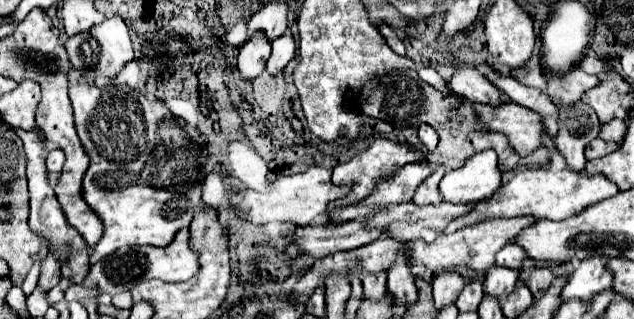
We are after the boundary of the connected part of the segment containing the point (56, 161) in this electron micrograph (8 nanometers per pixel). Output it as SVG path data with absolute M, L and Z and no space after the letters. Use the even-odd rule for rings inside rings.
M53 149L49 155L49 171L51 173L61 173L61 167L65 163L65 155L61 149Z

